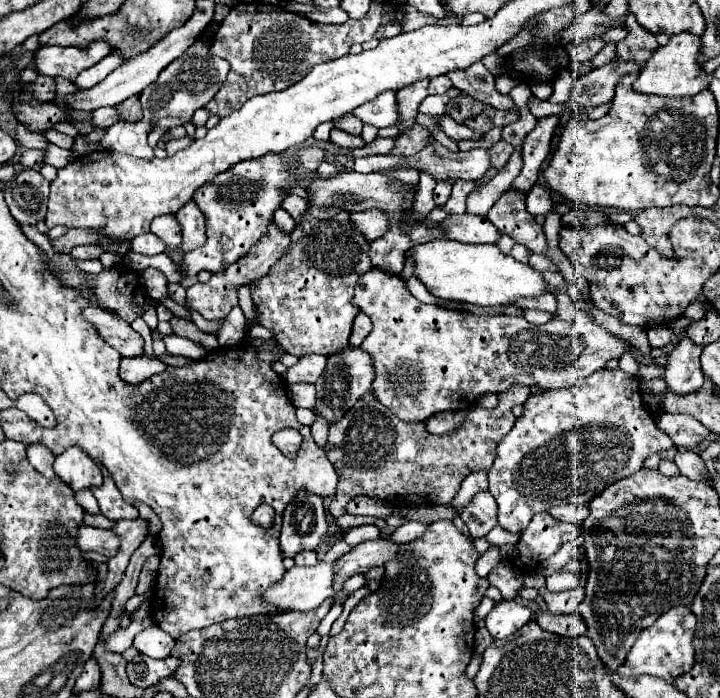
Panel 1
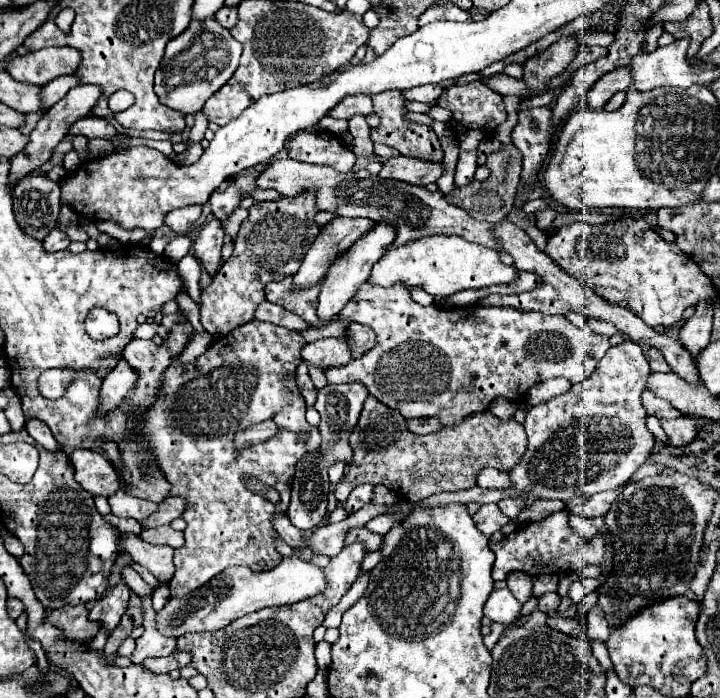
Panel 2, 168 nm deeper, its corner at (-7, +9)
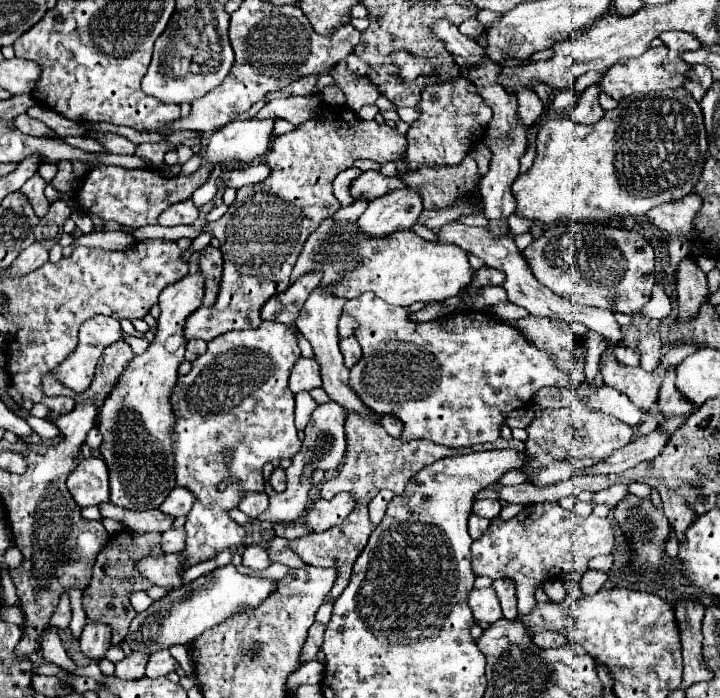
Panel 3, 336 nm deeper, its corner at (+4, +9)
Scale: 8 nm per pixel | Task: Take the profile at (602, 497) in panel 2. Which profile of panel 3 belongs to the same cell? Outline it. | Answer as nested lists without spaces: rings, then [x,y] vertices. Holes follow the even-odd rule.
[[[615,484],[615,486],[611,486],[611,488],[605,488],[605,490],[597,492],[595,498],[593,498],[593,504],[605,504],[607,508],[615,508],[627,494],[629,494],[627,486]]]

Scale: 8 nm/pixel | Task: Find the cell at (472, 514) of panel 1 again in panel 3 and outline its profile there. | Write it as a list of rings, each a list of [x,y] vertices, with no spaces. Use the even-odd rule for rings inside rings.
[[[471,514],[471,518],[469,518],[469,534],[471,534],[471,538],[473,538],[473,540],[481,538],[481,536],[483,536],[483,532],[487,530],[487,526],[489,526],[489,520],[485,520],[485,518],[481,518],[481,516]]]

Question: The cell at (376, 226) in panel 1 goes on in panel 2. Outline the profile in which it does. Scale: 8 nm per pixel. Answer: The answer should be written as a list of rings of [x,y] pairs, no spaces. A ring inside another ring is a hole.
[[[336,216],[330,224],[322,228],[318,238],[312,242],[310,250],[300,264],[300,270],[294,274],[298,286],[312,286],[312,282],[320,280],[320,274],[328,270],[328,258],[336,254],[336,250],[348,250],[358,238],[370,232],[376,226],[370,218],[348,218]]]

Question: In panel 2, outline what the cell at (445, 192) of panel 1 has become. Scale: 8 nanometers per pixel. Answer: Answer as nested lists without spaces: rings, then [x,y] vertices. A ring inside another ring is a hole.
[[[468,82],[462,86],[450,86],[442,92],[442,96],[438,98],[438,106],[448,108],[452,112],[452,120],[450,120],[450,130],[456,136],[458,148],[460,148],[460,156],[458,156],[458,166],[456,166],[456,174],[454,174],[454,184],[466,186],[472,182],[474,172],[478,168],[476,162],[476,148],[480,144],[482,138],[494,136],[496,128],[508,118],[508,112],[504,108],[502,96],[494,90],[490,90],[484,82]]]

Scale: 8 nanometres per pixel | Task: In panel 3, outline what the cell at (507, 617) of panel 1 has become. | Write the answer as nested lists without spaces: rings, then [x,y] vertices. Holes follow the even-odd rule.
[[[489,586],[489,588],[473,588],[469,592],[469,600],[467,600],[471,612],[473,612],[473,618],[477,622],[483,622],[483,624],[493,624],[501,618],[501,606],[497,602],[497,594],[495,590]]]

